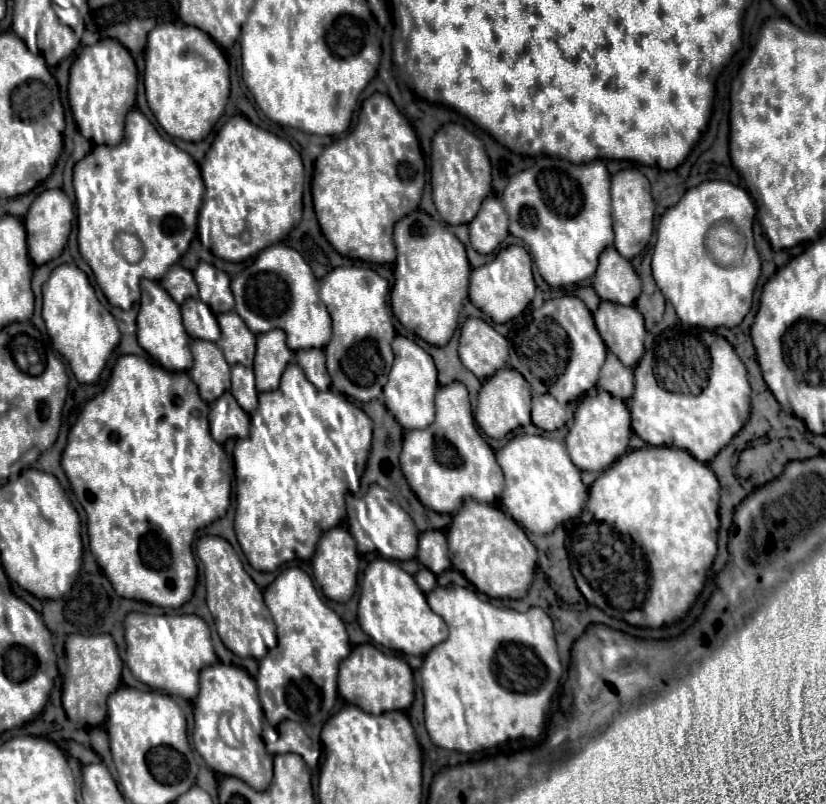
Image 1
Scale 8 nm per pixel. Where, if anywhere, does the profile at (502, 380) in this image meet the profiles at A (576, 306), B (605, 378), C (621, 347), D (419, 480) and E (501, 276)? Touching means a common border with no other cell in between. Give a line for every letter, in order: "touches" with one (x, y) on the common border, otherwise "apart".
A: touches (523, 376)
B: apart
C: apart
D: touches (475, 423)
E: apart

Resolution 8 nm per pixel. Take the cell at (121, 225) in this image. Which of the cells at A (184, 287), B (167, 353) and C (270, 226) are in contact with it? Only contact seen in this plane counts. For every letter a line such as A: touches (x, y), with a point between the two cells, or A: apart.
A: touches (168, 269)
B: touches (140, 288)
C: touches (202, 199)

